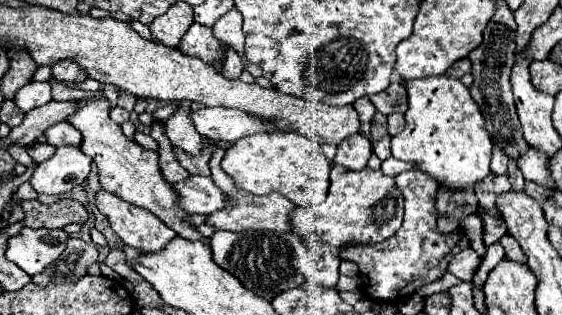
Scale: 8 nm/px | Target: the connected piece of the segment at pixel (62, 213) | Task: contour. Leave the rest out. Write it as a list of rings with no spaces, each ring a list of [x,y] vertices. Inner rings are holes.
[[[38,199],[22,201],[24,219],[22,225],[26,227],[48,227],[48,229],[62,229],[68,223],[84,223],[88,213],[82,203],[74,199],[60,199],[52,205],[44,205]]]

